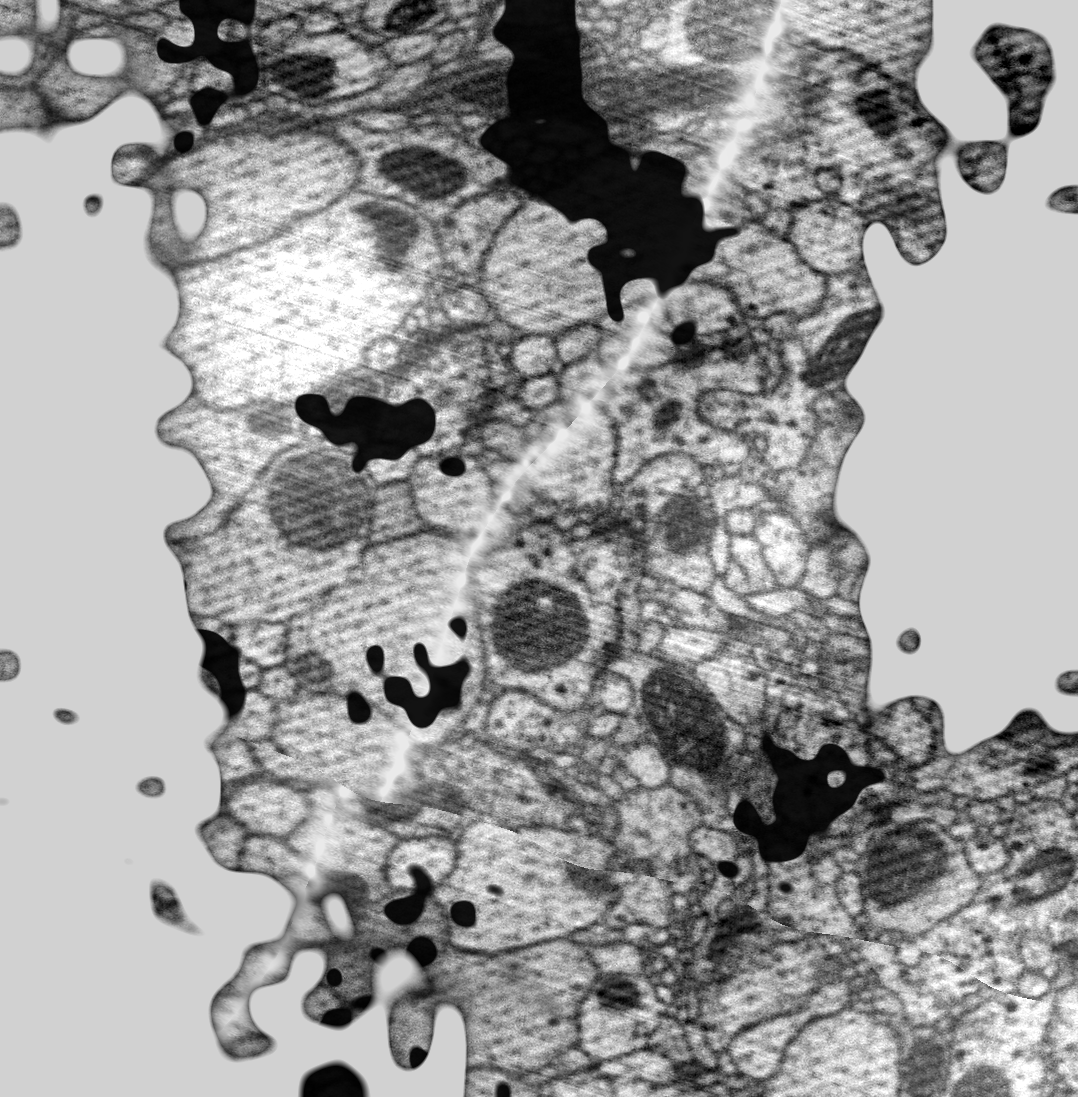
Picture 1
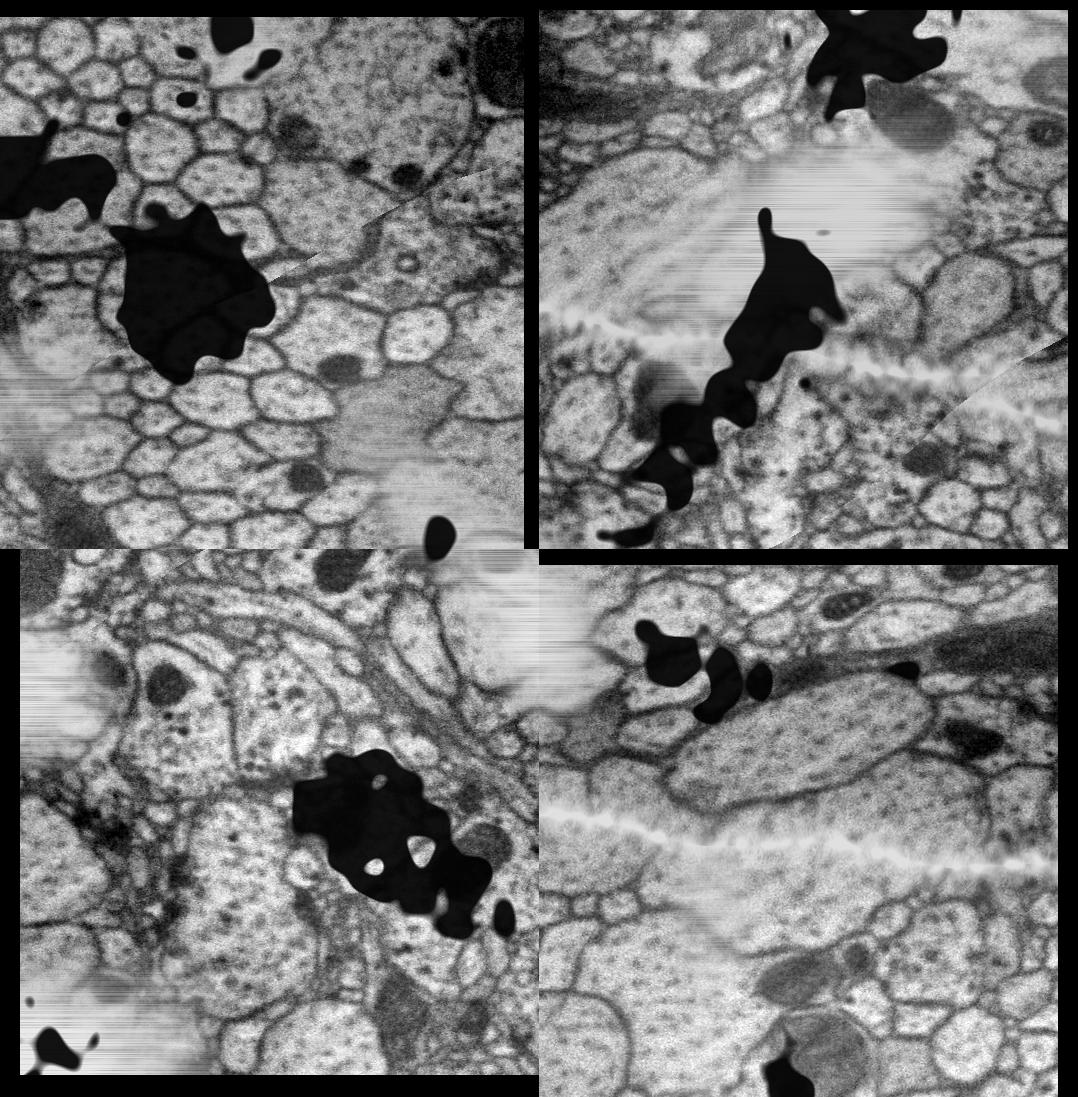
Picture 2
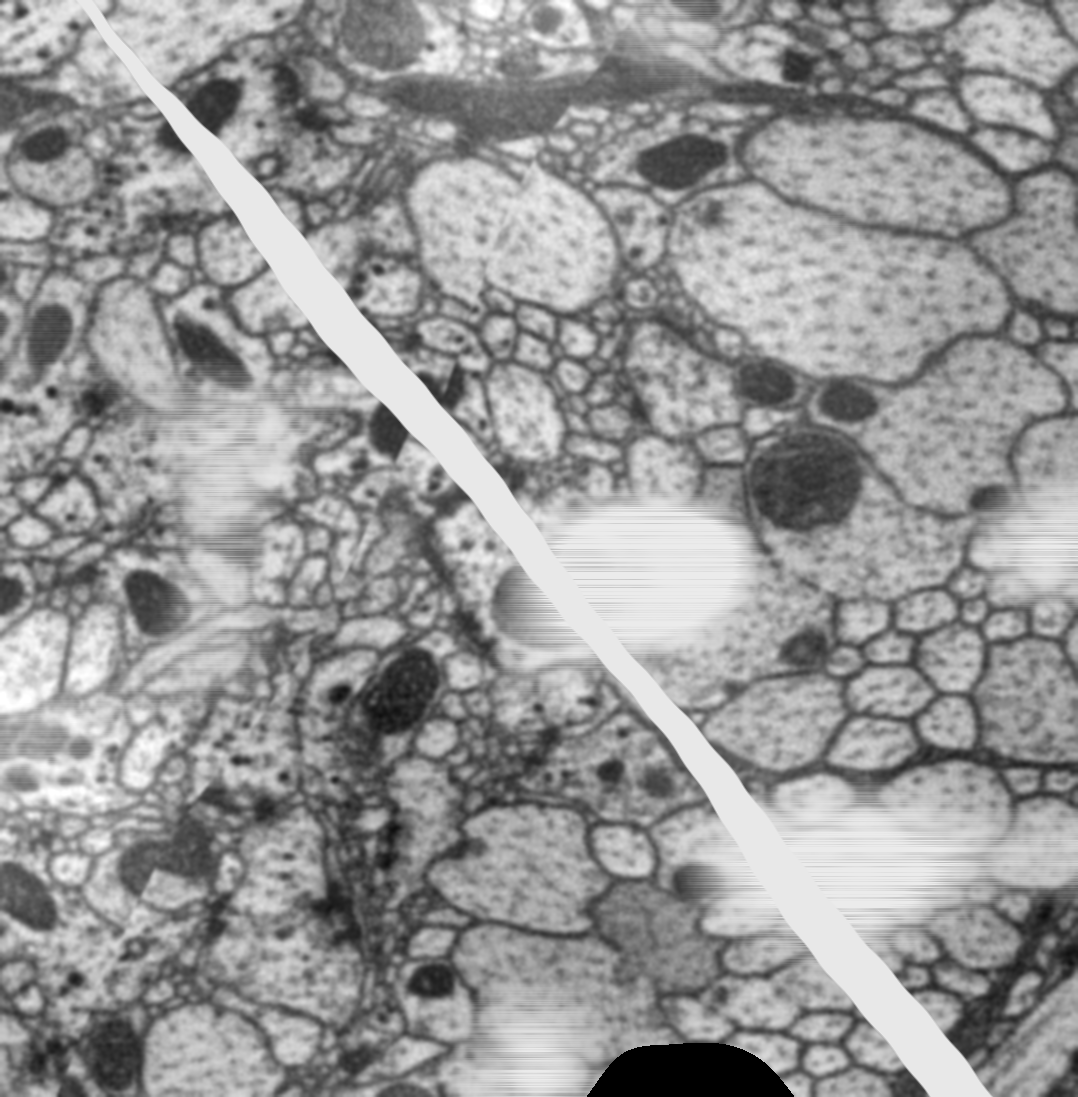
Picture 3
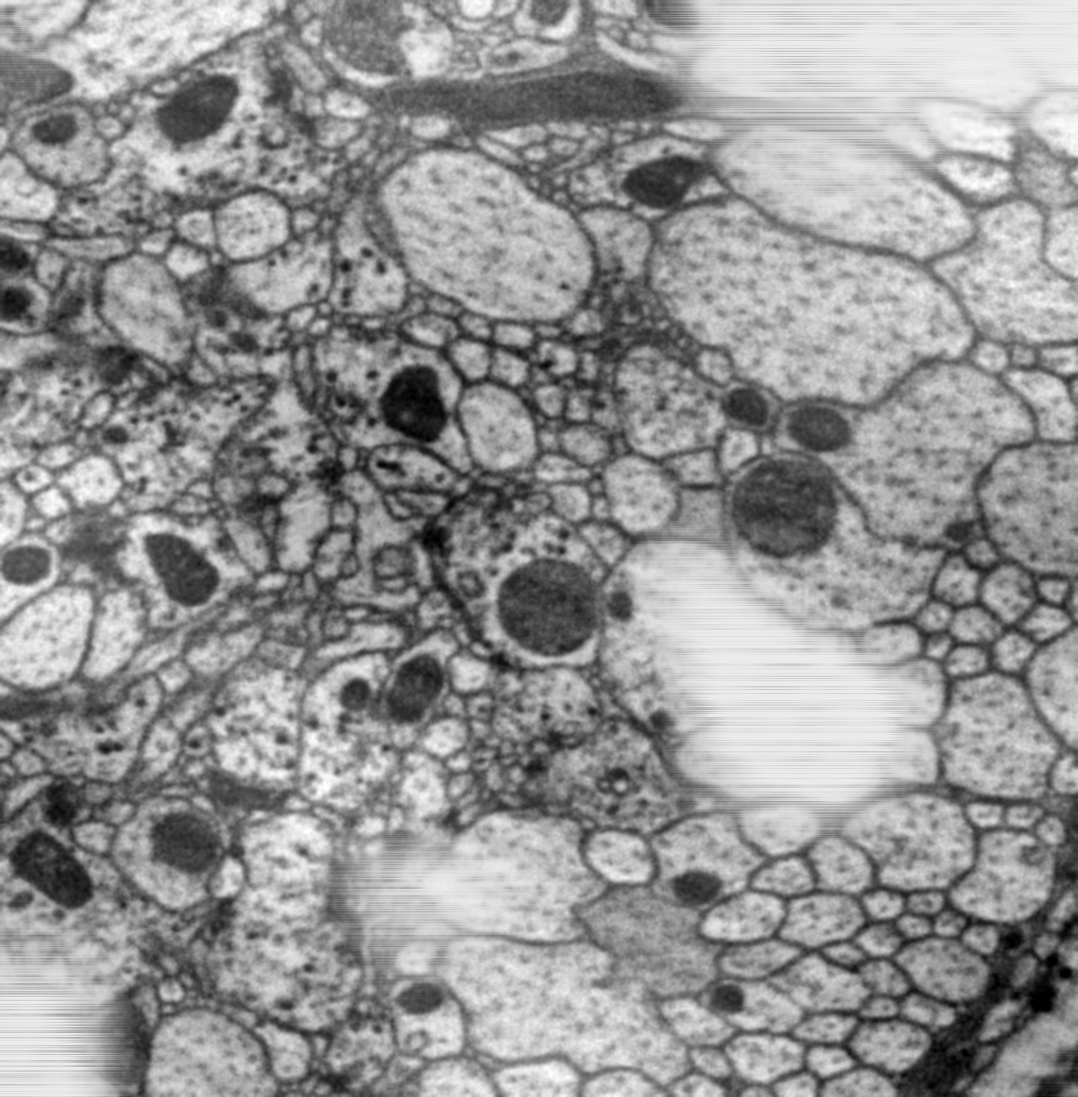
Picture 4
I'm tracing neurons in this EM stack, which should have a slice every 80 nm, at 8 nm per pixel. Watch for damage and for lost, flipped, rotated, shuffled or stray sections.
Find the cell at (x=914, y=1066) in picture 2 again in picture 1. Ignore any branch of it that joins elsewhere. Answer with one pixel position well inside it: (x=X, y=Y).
(x=393, y=513)

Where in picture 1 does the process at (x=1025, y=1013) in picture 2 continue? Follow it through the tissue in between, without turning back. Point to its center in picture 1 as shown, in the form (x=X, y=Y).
(x=505, y=438)

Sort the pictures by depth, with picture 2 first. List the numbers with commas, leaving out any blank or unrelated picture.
2, 4, 3, 1

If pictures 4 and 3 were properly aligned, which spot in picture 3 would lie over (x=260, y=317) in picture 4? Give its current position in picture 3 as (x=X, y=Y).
(x=236, y=345)

